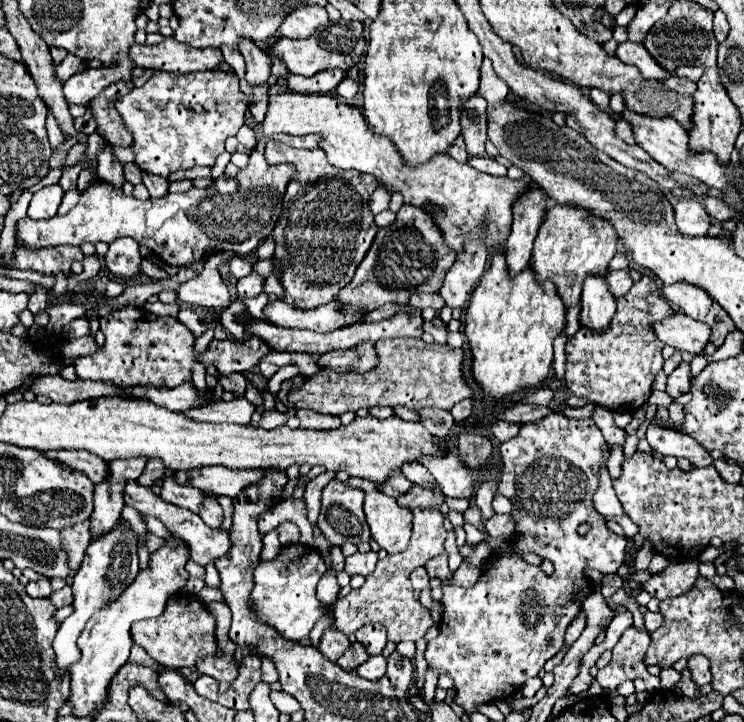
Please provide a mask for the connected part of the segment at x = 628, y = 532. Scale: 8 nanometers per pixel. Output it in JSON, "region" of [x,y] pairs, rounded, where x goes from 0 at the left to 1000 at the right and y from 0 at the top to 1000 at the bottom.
{"region":[[[843,713],[813,716],[813,719],[815,722],[823,719],[829,723],[836,730],[843,745],[851,745],[851,742],[853,742],[853,740],[858,737],[856,729]]]}

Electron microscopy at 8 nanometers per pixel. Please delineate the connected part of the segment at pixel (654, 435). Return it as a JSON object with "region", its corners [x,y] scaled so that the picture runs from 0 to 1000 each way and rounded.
{"region":[[[875,587],[870,593],[870,612],[888,632],[921,634],[921,637],[931,640],[929,643],[931,648],[948,648],[948,645],[958,643],[956,629],[923,601],[915,601],[907,596],[894,596],[894,593]]]}

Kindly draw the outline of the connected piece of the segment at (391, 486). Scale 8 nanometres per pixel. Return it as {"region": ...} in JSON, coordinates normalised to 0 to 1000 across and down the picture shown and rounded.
{"region":[[[528,659],[528,665],[523,665],[523,670],[515,670],[515,673],[512,673],[512,679],[515,679],[517,684],[528,687],[528,690],[552,681],[552,676],[555,676],[555,670],[552,670],[544,659]]]}

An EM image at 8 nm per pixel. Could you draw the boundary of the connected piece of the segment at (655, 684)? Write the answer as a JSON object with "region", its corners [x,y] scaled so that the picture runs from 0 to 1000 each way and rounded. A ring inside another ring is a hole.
{"region":[[[845,867],[832,889],[824,898],[821,917],[805,928],[800,942],[808,947],[808,953],[827,956],[840,942],[864,939],[870,958],[886,956],[886,939],[875,936],[864,920],[867,898],[872,898],[872,878],[864,873],[856,873],[853,867]]]}

